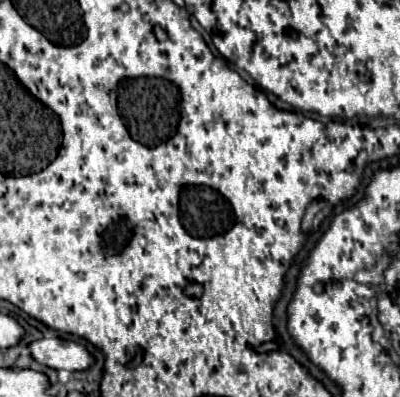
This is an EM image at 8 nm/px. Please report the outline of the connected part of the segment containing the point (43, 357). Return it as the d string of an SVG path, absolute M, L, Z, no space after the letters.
M53 337L53 339L39 339L29 345L31 355L37 363L47 365L51 369L67 369L67 371L85 371L89 369L95 359L87 351L85 345Z

